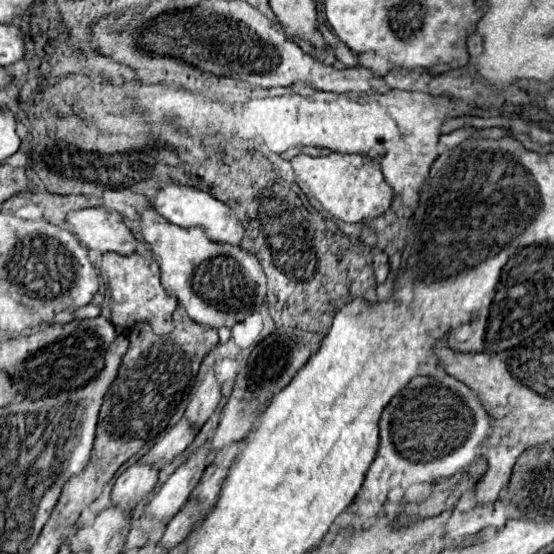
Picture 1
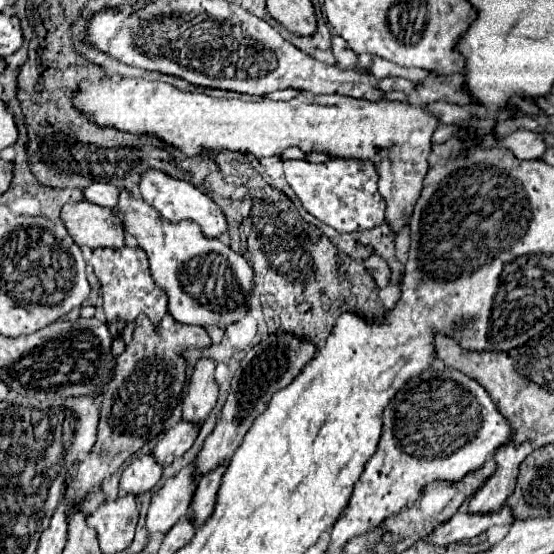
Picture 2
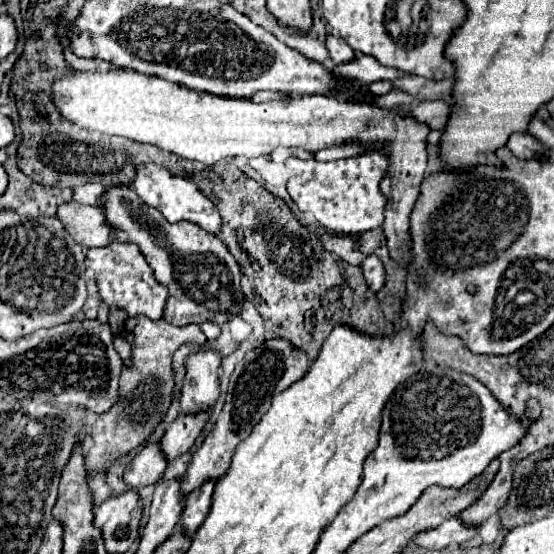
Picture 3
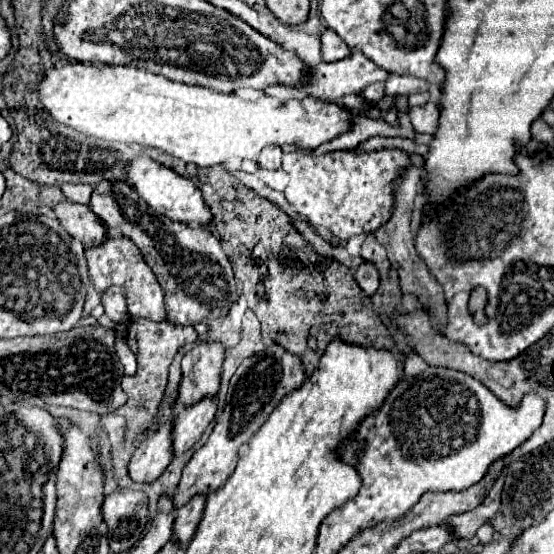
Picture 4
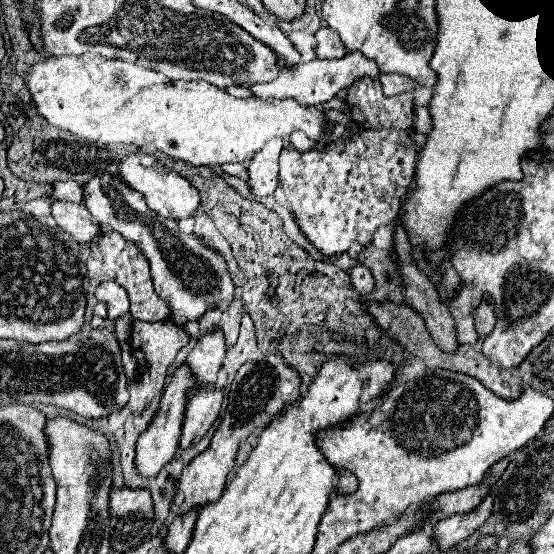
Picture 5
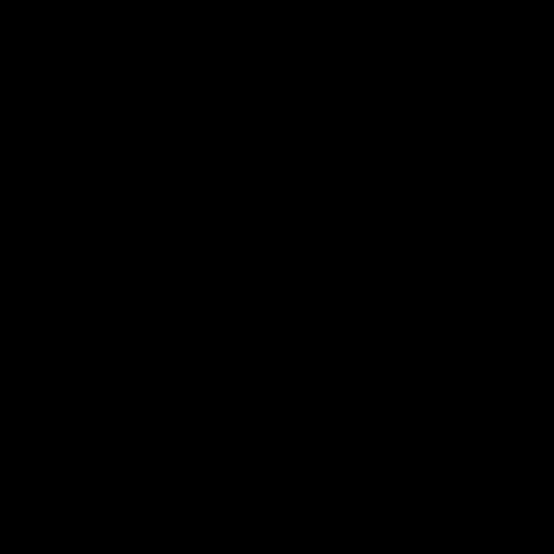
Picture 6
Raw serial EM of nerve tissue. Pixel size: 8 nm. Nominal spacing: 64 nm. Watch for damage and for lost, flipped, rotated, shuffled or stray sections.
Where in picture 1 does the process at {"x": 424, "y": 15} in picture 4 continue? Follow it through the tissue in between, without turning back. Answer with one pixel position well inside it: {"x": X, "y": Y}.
{"x": 424, "y": 24}

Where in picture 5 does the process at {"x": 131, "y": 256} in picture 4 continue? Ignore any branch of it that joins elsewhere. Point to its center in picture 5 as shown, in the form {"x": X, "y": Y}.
{"x": 111, "y": 259}

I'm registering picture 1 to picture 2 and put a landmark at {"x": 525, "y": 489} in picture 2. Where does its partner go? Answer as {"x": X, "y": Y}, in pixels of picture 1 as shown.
{"x": 518, "y": 489}

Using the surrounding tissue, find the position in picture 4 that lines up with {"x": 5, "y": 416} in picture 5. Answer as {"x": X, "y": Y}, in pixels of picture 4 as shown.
{"x": 5, "y": 416}

